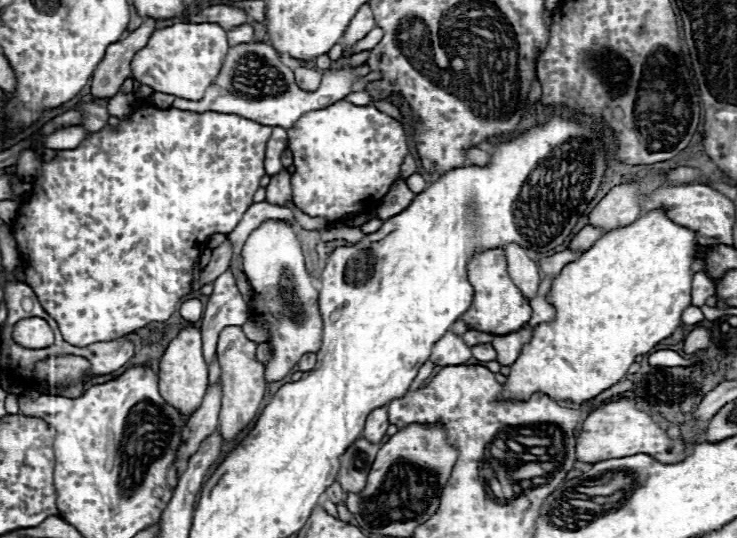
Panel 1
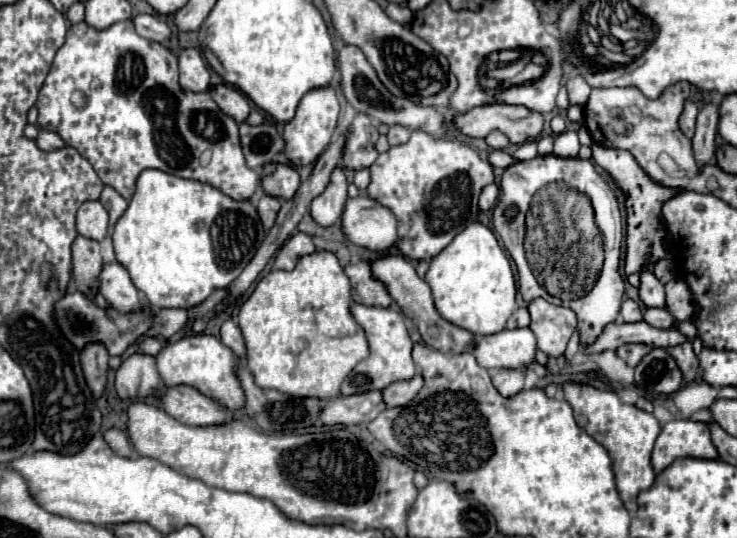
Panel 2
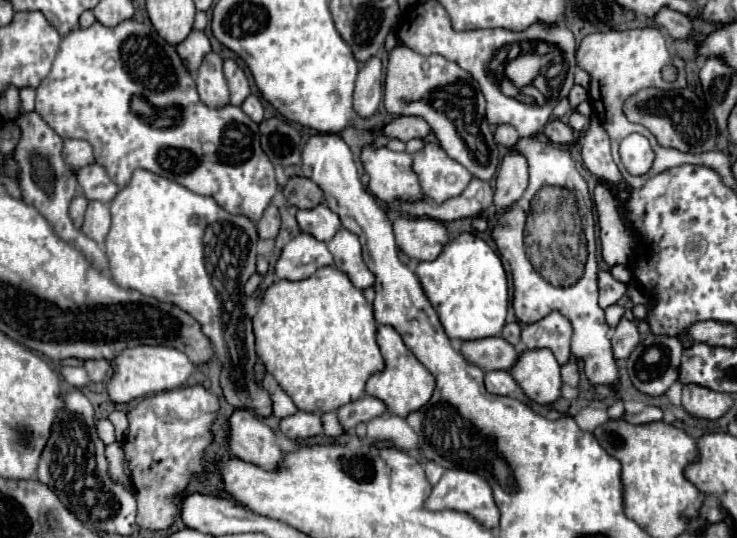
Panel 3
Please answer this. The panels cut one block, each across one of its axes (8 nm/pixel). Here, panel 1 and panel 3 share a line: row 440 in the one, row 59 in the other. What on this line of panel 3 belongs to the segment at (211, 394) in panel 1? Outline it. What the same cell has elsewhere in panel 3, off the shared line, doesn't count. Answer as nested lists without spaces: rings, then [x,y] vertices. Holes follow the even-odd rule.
[[[192,30],[186,40],[182,40],[180,44],[176,44],[176,52],[180,54],[184,66],[190,70],[190,74],[196,74],[198,66],[202,64],[202,58],[210,52],[210,42],[206,38],[204,32]]]

